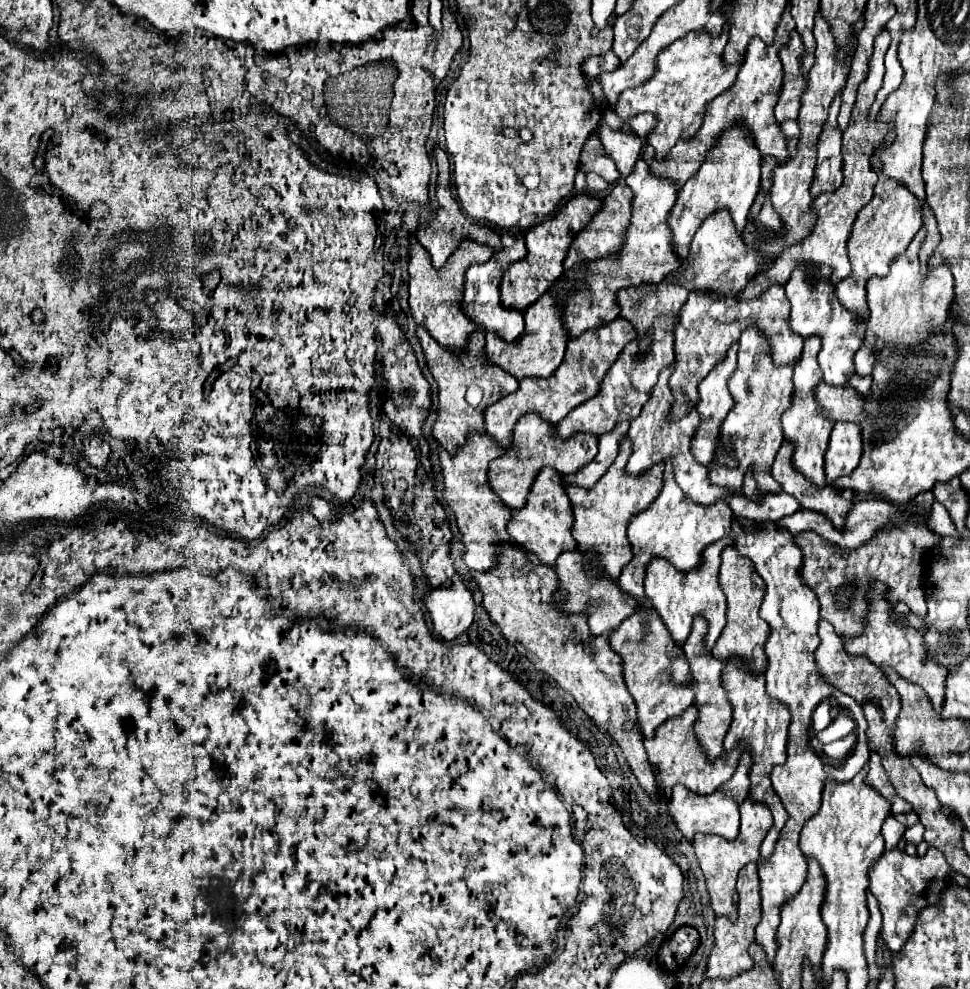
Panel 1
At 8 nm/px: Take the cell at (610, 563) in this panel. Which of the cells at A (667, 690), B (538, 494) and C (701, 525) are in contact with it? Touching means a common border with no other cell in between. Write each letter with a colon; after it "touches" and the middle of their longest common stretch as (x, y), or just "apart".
A: apart
B: touches (572, 516)
C: touches (638, 514)

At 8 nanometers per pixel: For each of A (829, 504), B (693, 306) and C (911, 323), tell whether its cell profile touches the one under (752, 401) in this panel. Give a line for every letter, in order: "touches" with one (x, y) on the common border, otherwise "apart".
A: touches (771, 466)
B: touches (768, 345)
C: apart

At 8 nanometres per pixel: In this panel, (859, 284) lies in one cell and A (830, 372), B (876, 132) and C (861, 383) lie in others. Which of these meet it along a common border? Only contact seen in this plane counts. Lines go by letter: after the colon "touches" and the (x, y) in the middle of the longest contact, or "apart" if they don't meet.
A: touches (846, 307)
B: touches (855, 220)
C: apart

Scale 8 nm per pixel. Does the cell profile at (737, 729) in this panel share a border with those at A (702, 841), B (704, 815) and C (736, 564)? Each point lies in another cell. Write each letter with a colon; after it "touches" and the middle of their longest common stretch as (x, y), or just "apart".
A: touches (771, 824)
B: touches (748, 771)
C: touches (748, 667)

